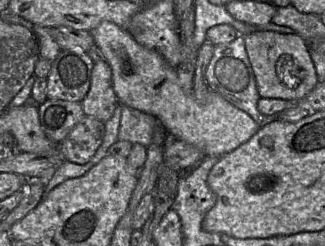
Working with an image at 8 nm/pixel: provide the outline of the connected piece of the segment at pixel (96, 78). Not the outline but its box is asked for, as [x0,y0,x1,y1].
[81,60,120,123]

